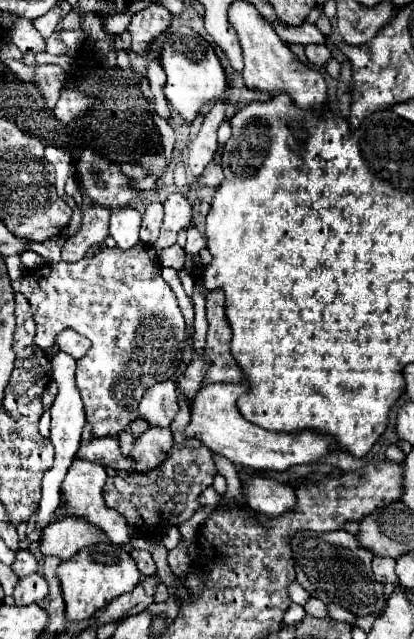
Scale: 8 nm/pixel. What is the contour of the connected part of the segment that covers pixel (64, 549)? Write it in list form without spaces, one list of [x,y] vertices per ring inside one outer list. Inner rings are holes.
[[[62,518],[44,528],[38,550],[44,556],[68,560],[78,550],[96,542],[108,542],[108,536],[100,528],[88,524],[82,518]]]

